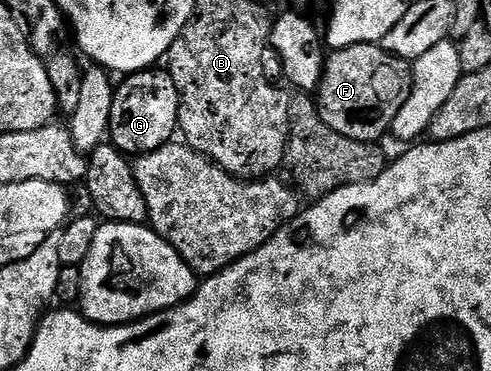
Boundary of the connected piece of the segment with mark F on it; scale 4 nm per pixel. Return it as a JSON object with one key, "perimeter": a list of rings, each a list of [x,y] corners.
{"perimeter":[[[364,43],[350,47],[337,47],[328,52],[325,60],[325,72],[321,85],[315,92],[317,114],[335,133],[351,137],[351,141],[360,143],[377,143],[384,135],[390,134],[395,116],[403,109],[403,101],[413,93],[413,68],[410,60],[395,57],[378,44]]]}

